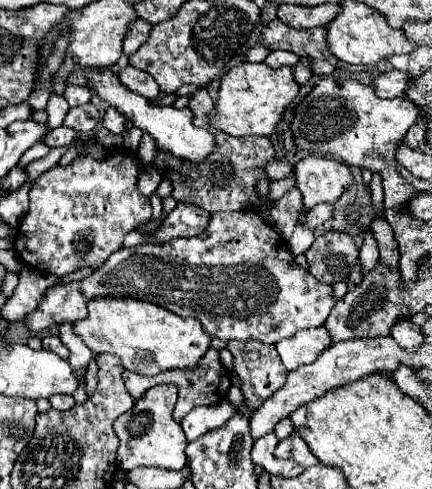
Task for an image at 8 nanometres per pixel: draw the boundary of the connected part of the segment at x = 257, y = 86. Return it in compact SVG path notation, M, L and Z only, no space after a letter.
M241 63L221 77L209 125L233 137L271 135L283 115L283 109L297 97L297 93L299 85L293 79L293 69L269 69L263 63Z

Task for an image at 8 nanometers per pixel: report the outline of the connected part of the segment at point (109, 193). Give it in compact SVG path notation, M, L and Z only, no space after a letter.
M115 149L105 159L97 161L89 155L77 157L69 167L55 165L45 171L33 185L29 193L29 211L21 219L15 235L15 251L21 259L43 273L67 275L83 267L101 267L105 259L121 249L123 237L131 233L135 227L145 225L151 219L151 203L147 197L139 195L137 189L137 161L131 151Z

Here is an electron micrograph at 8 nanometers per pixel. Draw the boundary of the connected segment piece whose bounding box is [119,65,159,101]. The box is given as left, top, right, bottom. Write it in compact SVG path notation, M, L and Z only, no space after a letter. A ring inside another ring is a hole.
M125 67L119 71L119 81L121 85L125 85L129 91L145 97L145 99L157 99L159 97L159 89L157 83L153 83L153 79L149 79L149 75L145 75L143 71L137 71L135 67Z

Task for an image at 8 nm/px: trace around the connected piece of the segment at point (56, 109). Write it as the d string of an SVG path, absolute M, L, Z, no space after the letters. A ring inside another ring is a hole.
M51 95L45 111L47 111L47 115L49 115L47 125L49 125L49 131L51 131L51 129L55 129L55 127L59 127L59 125L63 123L63 119L65 119L65 115L67 115L67 111L69 111L69 105L67 105L67 101L65 101L63 97Z

